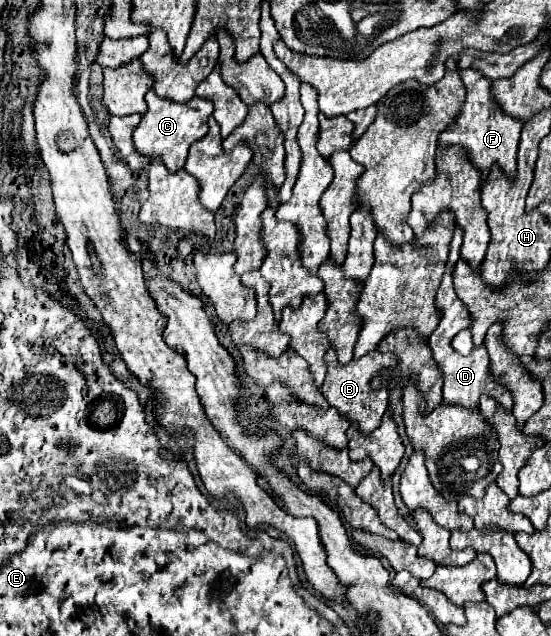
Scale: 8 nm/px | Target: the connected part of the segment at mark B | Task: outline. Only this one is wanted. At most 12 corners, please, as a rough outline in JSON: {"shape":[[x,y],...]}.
{"shape":[[375,350],[339,366],[325,354],[321,392],[363,434],[381,424],[397,356]]}

